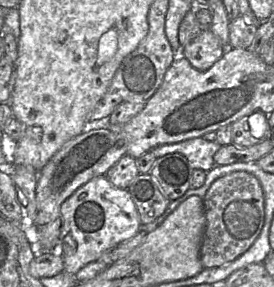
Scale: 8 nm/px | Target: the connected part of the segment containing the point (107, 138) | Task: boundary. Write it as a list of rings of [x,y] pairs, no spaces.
[[[108,128],[93,129],[67,141],[39,171],[36,185],[37,215],[33,222],[39,242],[46,252],[62,256],[60,207],[78,188],[91,179],[103,176],[119,159],[127,154],[127,142],[123,135]]]

